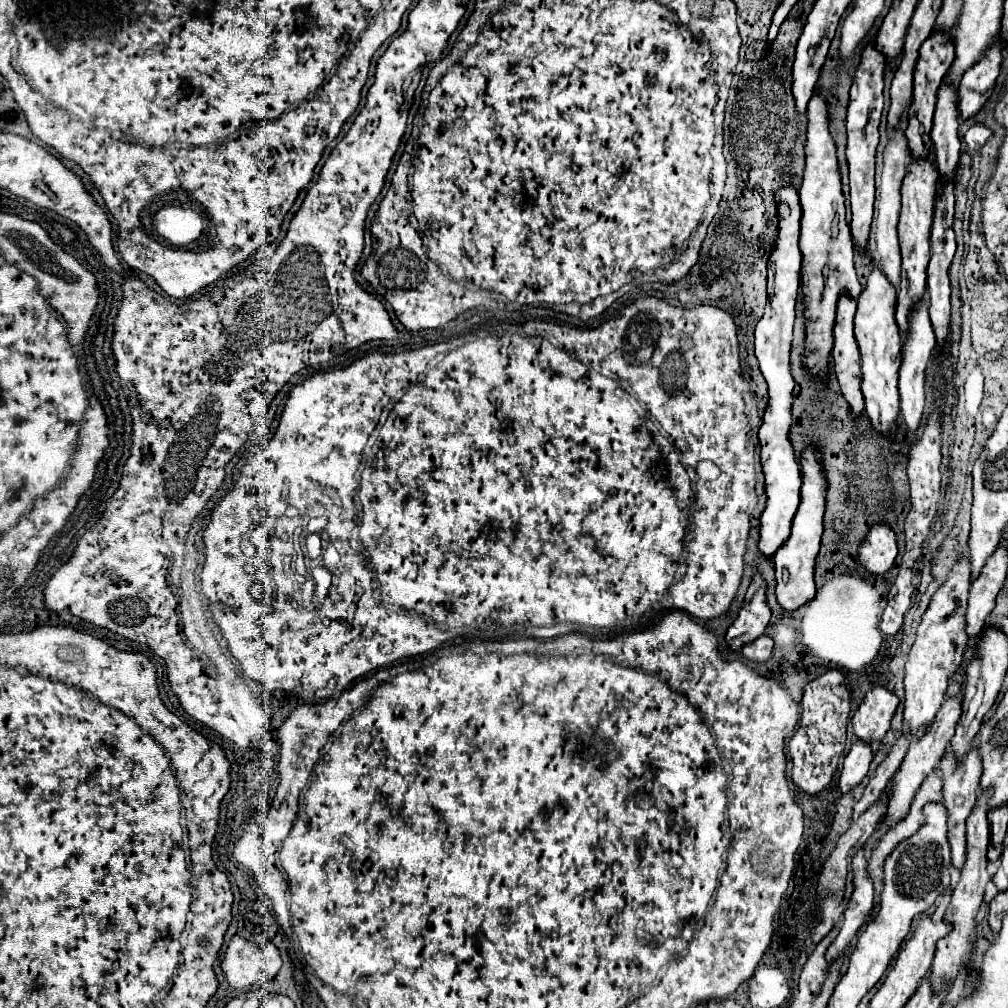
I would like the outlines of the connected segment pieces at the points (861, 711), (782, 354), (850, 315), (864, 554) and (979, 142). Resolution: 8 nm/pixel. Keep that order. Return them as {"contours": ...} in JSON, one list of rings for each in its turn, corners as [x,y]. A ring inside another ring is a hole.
{"contours":[[[[884,686],[872,688],[852,716],[854,734],[868,744],[874,740],[882,740],[884,734],[890,730],[890,720],[896,712],[896,706],[898,698],[894,692]]],[[[794,186],[780,188],[776,192],[778,202],[778,240],[776,248],[772,250],[772,256],[768,260],[768,304],[766,312],[756,324],[756,358],[760,362],[760,370],[768,382],[770,402],[764,412],[764,424],[760,426],[758,438],[762,444],[762,466],[766,476],[766,494],[768,504],[760,518],[760,552],[764,556],[772,556],[784,540],[790,536],[790,524],[792,516],[798,510],[800,504],[800,466],[794,458],[794,448],[790,442],[790,426],[792,426],[792,390],[794,390],[794,378],[790,374],[790,342],[792,342],[792,326],[794,326],[794,306],[798,298],[798,286],[800,286],[800,200],[798,190]]],[[[840,296],[836,306],[836,324],[834,324],[834,374],[838,378],[840,390],[852,408],[852,416],[860,416],[864,410],[864,396],[860,390],[860,350],[852,332],[852,320],[856,314],[856,300],[850,296]]],[[[876,524],[868,532],[866,540],[858,550],[858,560],[874,574],[882,574],[892,568],[898,554],[894,532],[886,524]]],[[[976,124],[972,126],[966,134],[964,134],[964,142],[966,142],[966,150],[968,152],[978,152],[986,140],[992,136],[992,132],[984,126],[984,124]]]]}

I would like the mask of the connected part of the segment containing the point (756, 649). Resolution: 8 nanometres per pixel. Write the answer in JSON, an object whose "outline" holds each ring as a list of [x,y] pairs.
{"outline":[[[758,636],[756,640],[748,642],[748,646],[744,644],[744,658],[752,660],[752,662],[766,662],[772,656],[772,644],[774,640],[770,636]]]}

